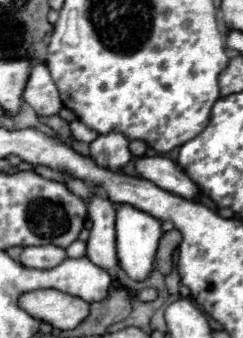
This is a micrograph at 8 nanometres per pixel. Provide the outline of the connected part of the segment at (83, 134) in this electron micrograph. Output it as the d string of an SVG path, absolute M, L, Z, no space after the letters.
M80 120L70 122L70 130L72 130L72 136L74 136L76 140L86 142L86 144L90 144L90 142L94 142L94 140L98 138L98 132L90 130L90 128L88 128L88 126L84 126Z

